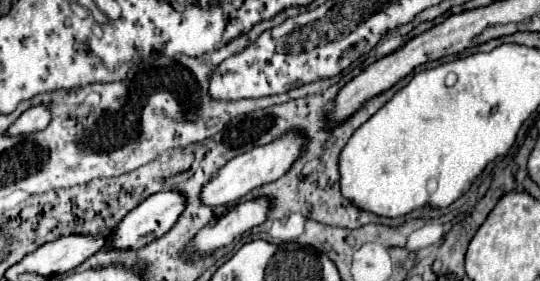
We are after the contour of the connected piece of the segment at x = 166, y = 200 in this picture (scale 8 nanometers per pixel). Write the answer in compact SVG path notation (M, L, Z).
M160 191L150 195L144 203L140 203L136 209L132 209L112 231L110 243L116 249L140 249L144 245L148 245L148 241L154 241L156 237L162 237L164 233L168 233L174 223L178 221L178 217L184 213L186 209L186 197L180 191Z

